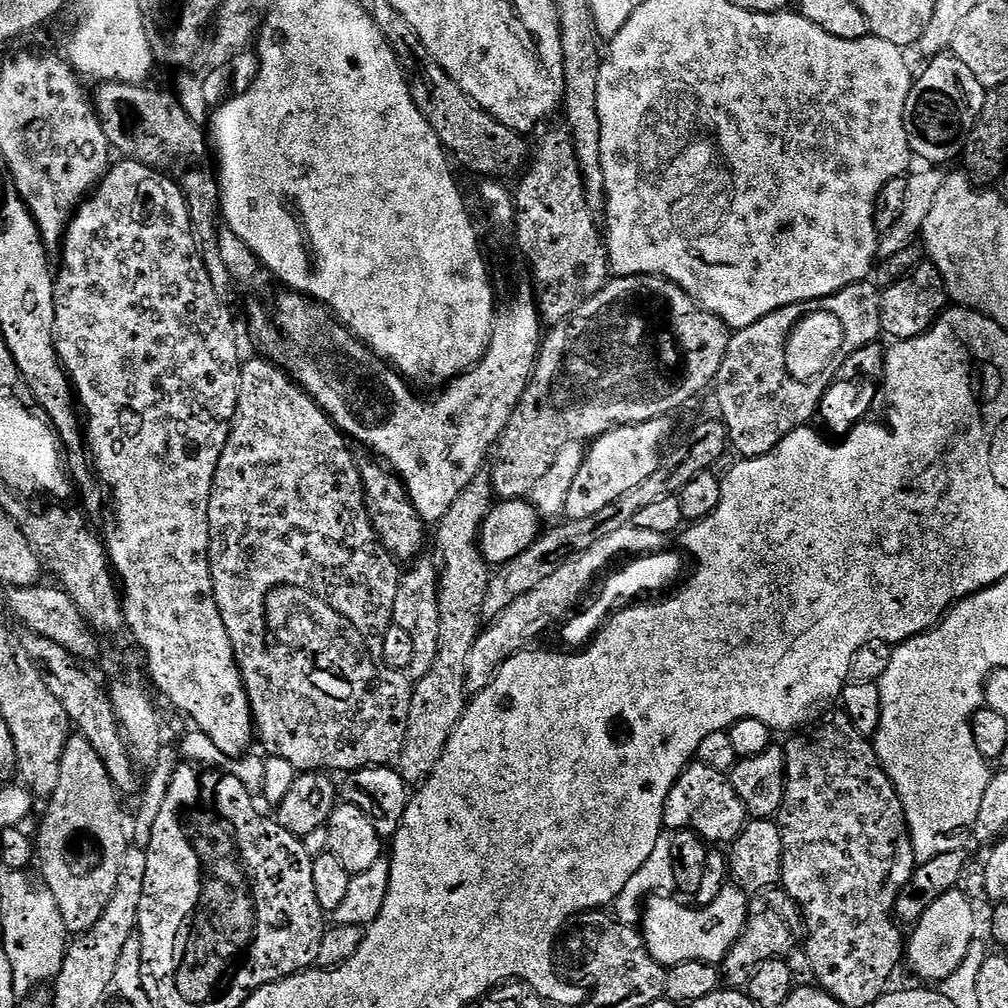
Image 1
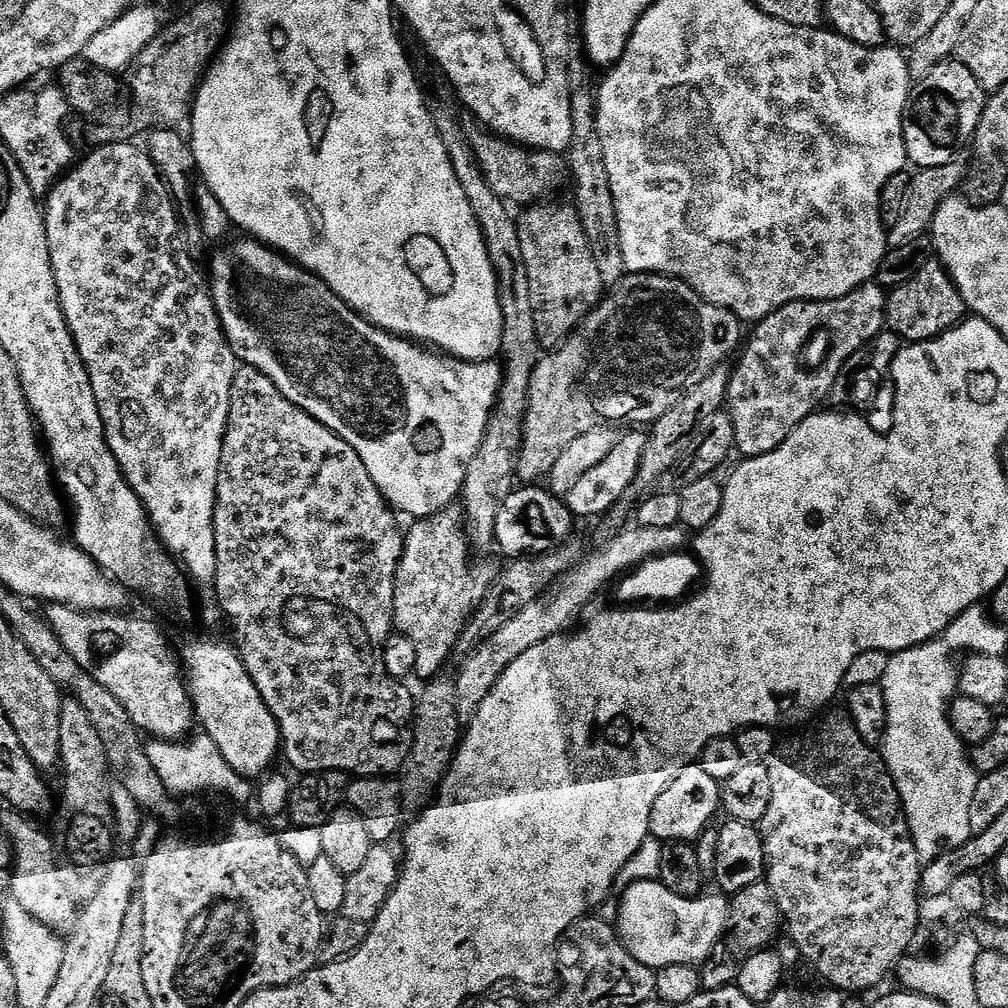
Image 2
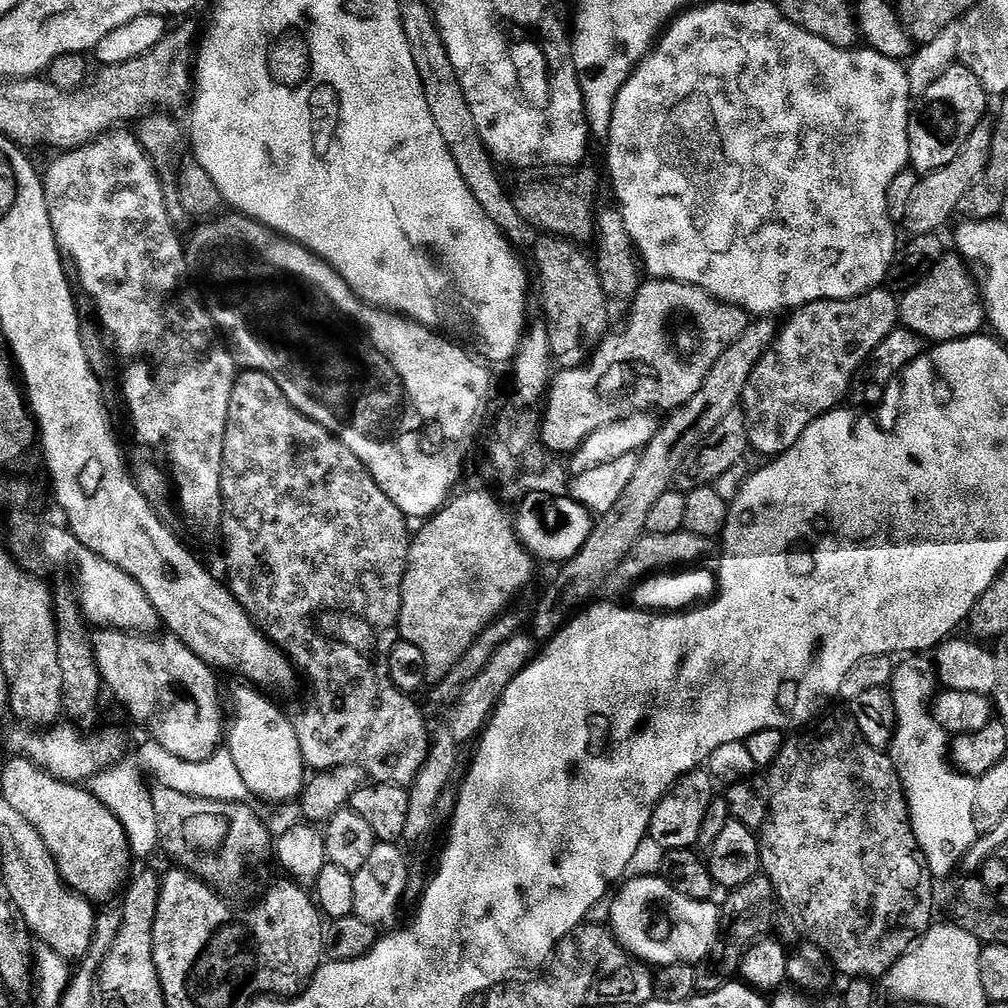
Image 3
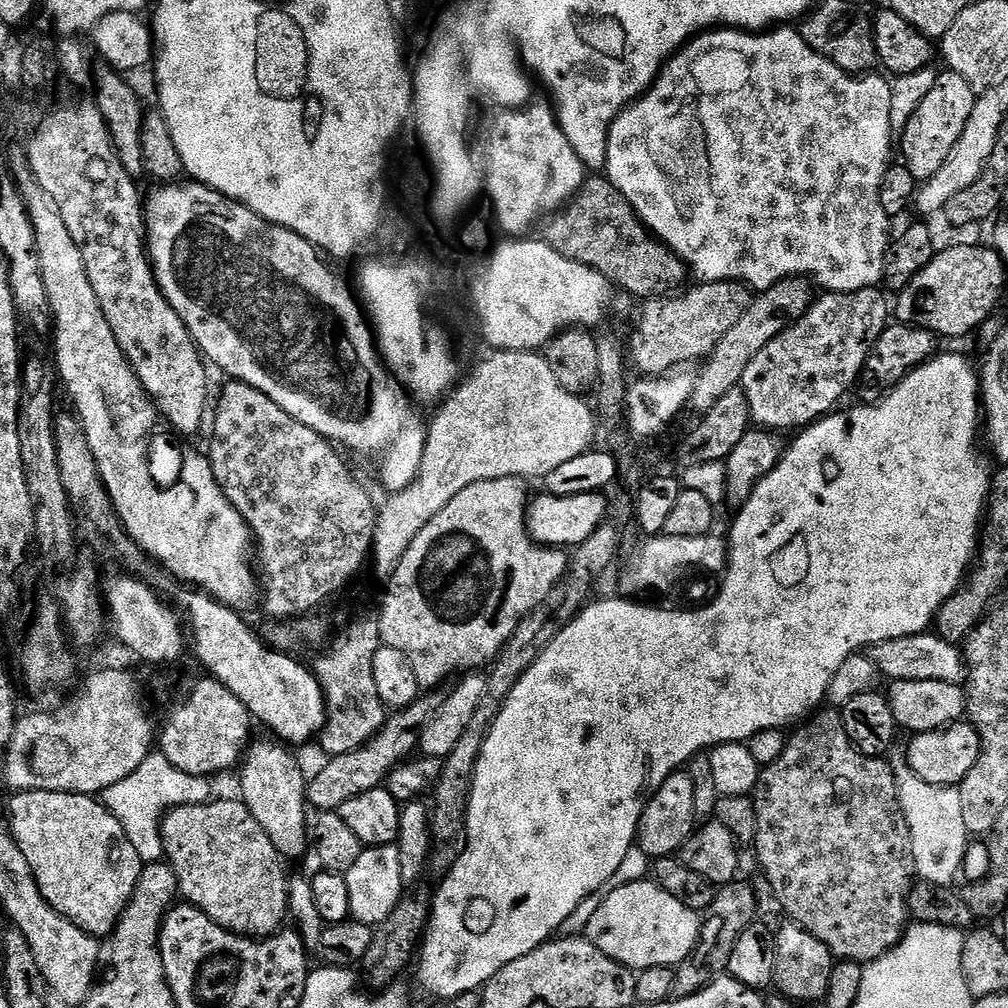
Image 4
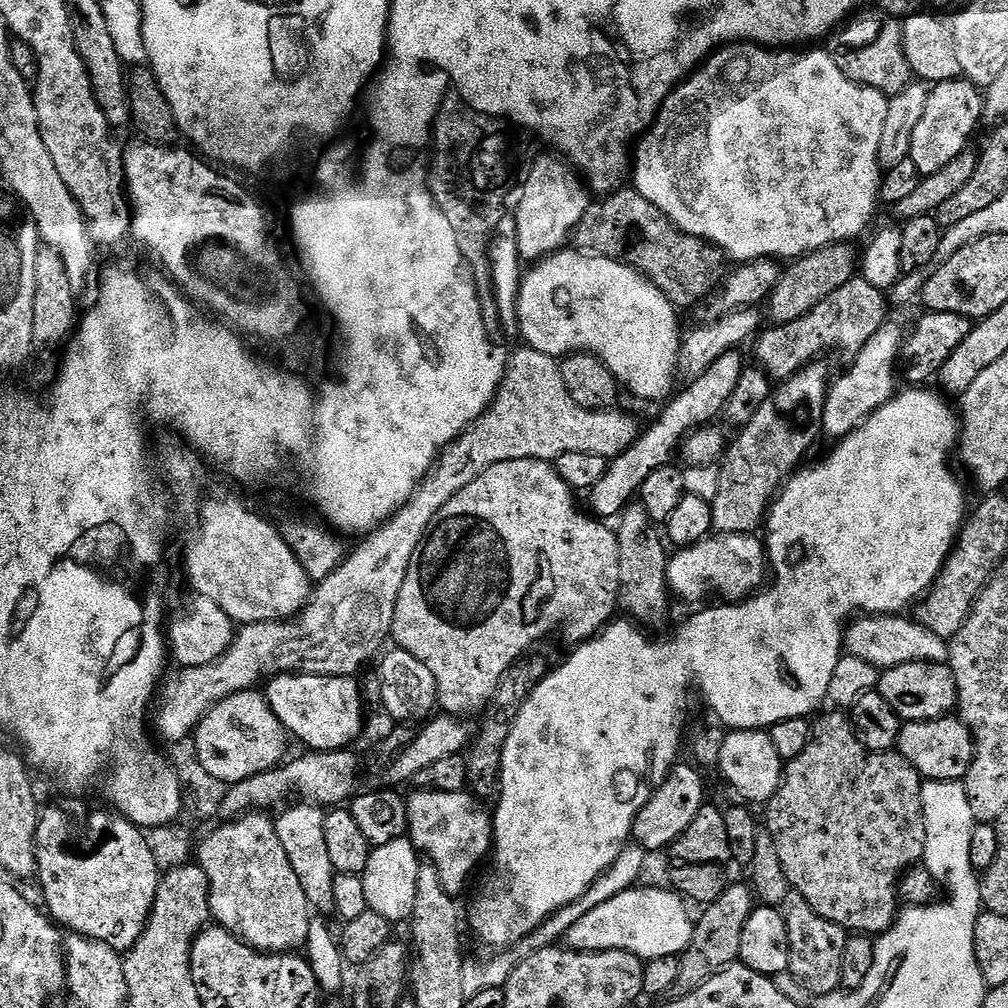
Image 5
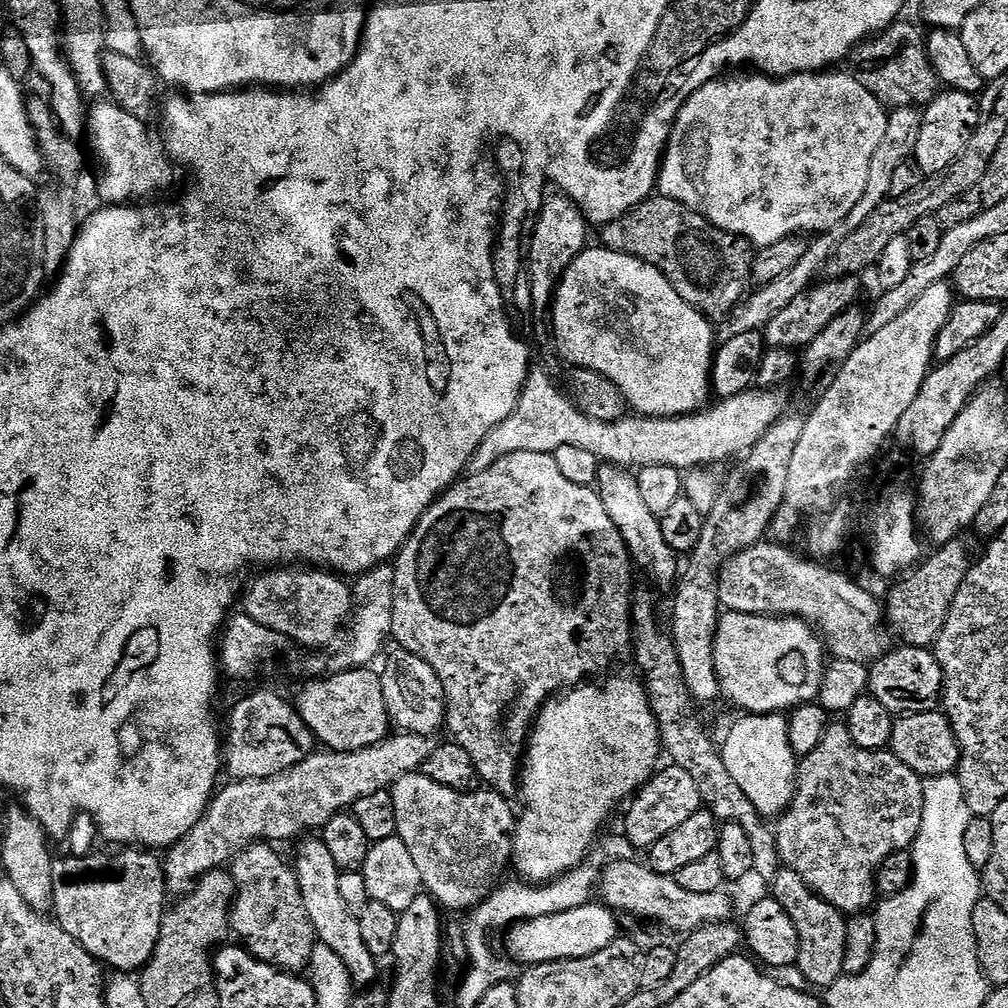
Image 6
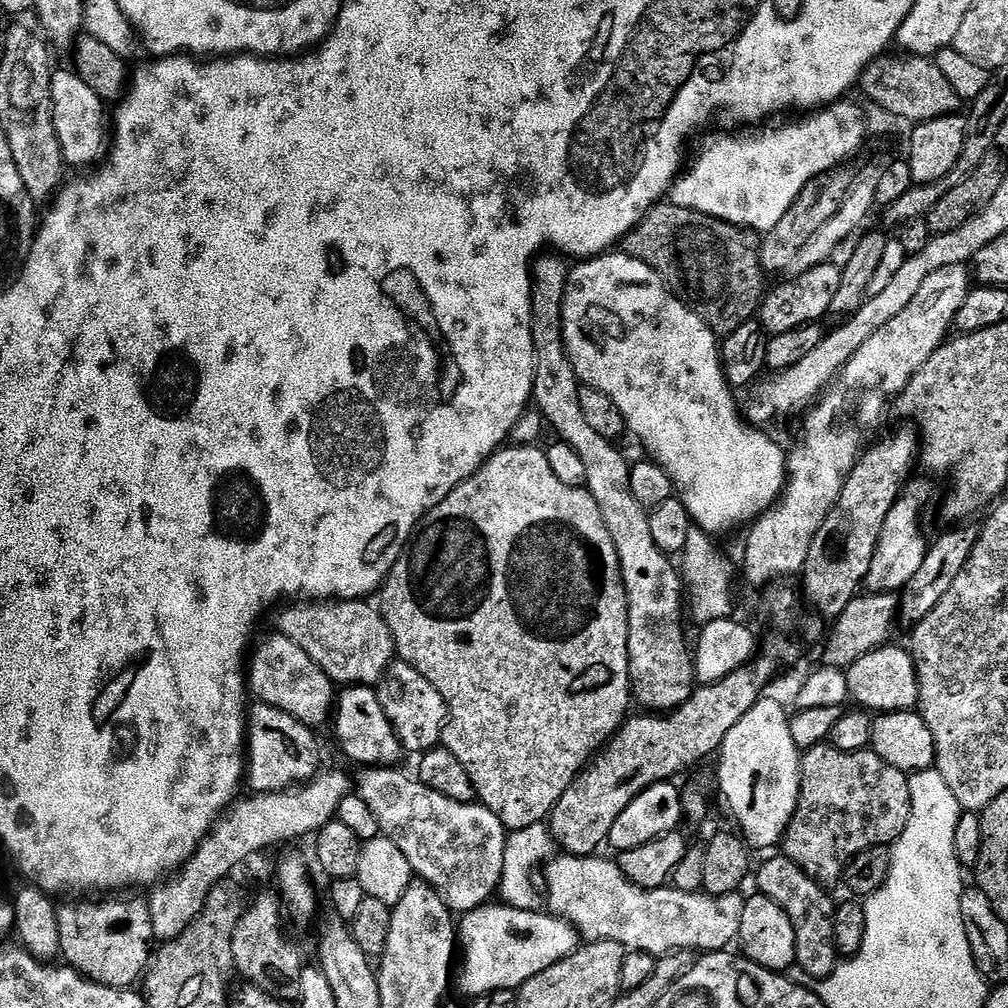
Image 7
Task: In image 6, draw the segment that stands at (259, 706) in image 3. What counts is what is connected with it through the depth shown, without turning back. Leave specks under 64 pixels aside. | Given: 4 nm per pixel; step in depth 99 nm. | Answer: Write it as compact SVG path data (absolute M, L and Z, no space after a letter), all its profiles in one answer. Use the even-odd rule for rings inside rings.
M304 838L296 846L294 871L298 878L298 886L302 890L302 906L306 906L306 914L310 918L315 939L328 946L334 954L338 954L343 966L349 971L349 978L352 979L353 985L375 985L378 960L377 957L372 956L371 950L362 940L362 926L359 919L352 910L347 908L346 901L342 899L339 890L342 870L334 862L330 850L326 850L323 839Z

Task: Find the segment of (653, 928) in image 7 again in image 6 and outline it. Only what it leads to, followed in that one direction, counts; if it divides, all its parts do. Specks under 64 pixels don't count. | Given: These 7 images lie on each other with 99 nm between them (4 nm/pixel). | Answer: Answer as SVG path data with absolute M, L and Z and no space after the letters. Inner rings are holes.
M636 858L616 860L605 867L601 871L598 887L599 899L613 912L645 916L648 920L657 920L662 927L669 928L672 932L680 932L679 934L687 934L707 924L725 923L732 912L732 904L726 893L727 891L721 890L714 894L690 894L690 890L682 890L682 886L678 886L675 878L658 874L647 863Z

